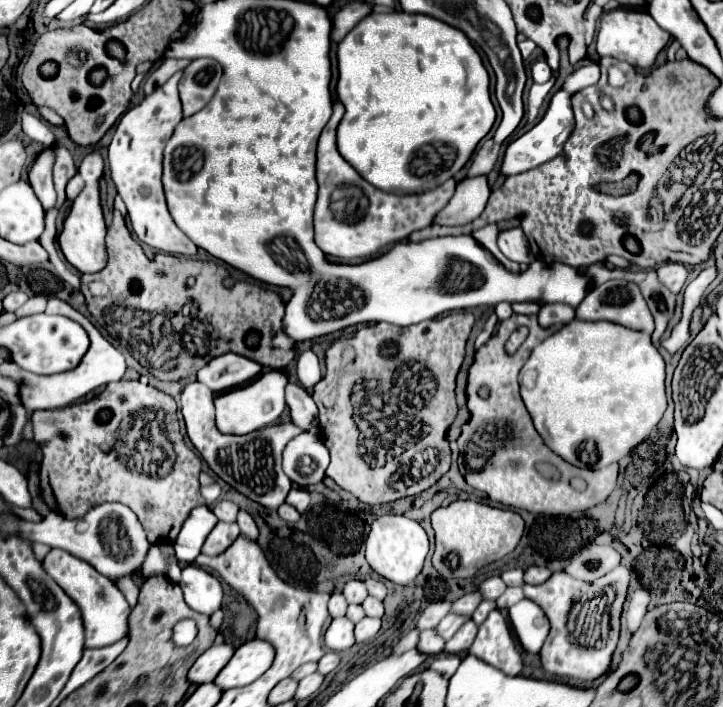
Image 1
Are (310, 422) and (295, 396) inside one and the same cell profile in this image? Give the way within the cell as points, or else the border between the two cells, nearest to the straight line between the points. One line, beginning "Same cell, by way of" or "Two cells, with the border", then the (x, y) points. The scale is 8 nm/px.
Same cell, by way of (298, 410)

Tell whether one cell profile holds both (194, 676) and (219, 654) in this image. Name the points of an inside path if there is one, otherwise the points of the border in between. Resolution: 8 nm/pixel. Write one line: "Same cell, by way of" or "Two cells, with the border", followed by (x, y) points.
Same cell, by way of (206, 665)

